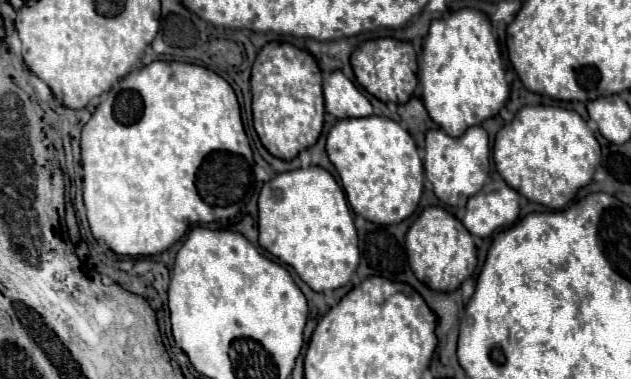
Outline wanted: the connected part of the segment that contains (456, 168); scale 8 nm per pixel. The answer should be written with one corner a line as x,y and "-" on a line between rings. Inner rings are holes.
473,126
465,136
453,138
443,130
429,130
425,136
425,176
433,184
435,196
451,206
465,206
469,196
477,194
489,174
489,136
485,128

